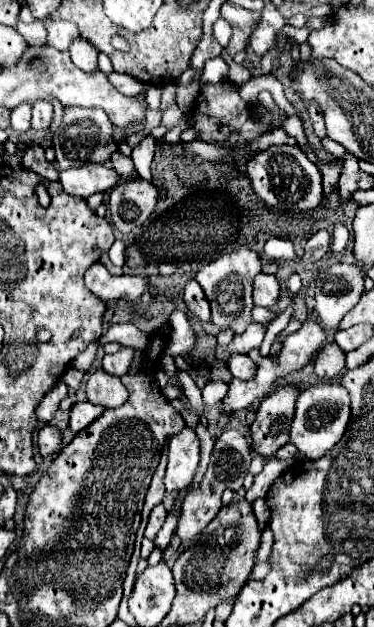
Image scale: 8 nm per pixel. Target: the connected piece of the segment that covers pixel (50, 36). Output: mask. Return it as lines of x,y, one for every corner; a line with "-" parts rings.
47,19
45,29
47,29
47,45
59,51
67,51
69,45
79,37
79,29
71,21

